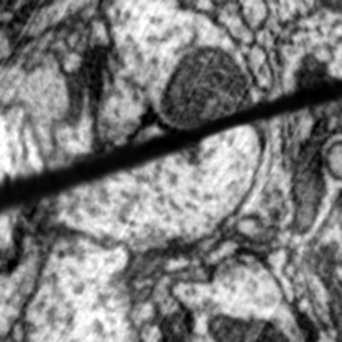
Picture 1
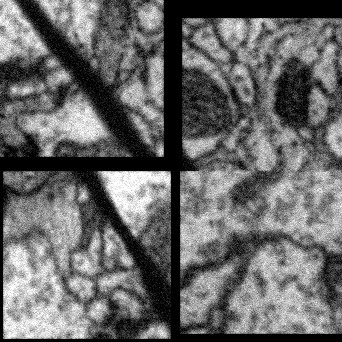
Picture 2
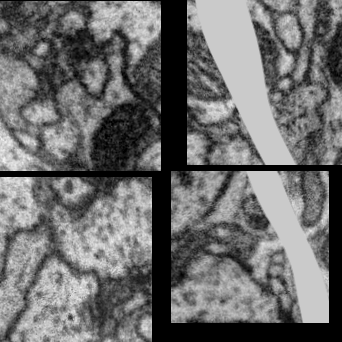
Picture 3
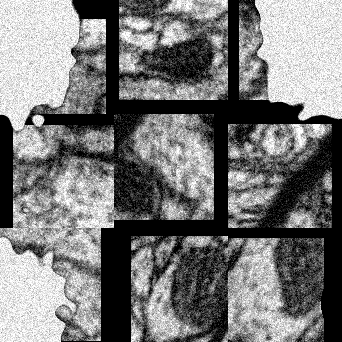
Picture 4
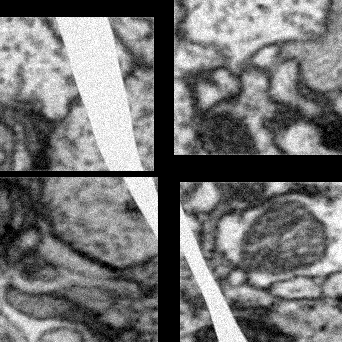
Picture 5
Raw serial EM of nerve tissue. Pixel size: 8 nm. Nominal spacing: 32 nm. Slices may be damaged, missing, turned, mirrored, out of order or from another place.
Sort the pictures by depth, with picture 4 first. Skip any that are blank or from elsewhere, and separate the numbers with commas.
4, 3, 5, 1, 2

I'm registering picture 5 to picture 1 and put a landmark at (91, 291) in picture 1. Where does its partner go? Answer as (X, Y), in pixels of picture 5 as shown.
(33, 75)

